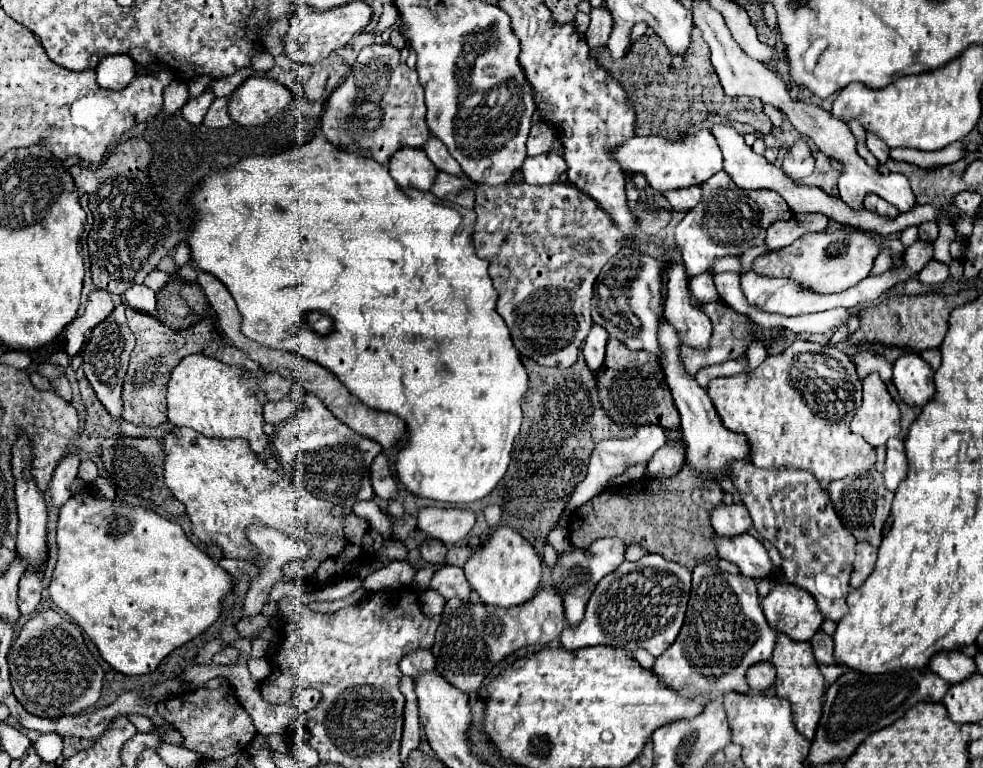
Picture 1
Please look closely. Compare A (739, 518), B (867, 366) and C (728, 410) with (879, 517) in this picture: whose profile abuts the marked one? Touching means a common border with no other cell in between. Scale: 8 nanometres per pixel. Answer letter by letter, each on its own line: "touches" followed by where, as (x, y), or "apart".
A: apart
B: apart
C: touches (849, 475)

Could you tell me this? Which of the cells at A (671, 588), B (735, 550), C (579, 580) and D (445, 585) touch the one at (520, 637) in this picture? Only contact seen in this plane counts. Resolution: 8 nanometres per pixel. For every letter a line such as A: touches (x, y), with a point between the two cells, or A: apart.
A: touches (561, 633)
B: apart
C: touches (561, 601)
D: touches (459, 599)

